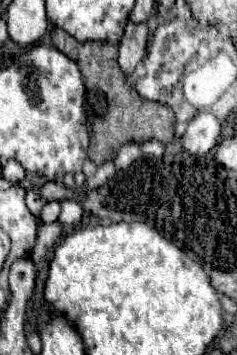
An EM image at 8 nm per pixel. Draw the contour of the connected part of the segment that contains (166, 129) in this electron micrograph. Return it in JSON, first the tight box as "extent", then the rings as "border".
{"extent":[51,27,175,165],"border":[[[53,27],[51,29],[53,45],[65,53],[67,57],[75,59],[83,83],[85,83],[85,97],[91,107],[91,143],[89,143],[89,159],[97,165],[113,159],[117,149],[125,143],[143,143],[149,139],[157,139],[161,143],[171,143],[175,139],[175,113],[169,105],[141,99],[141,95],[127,83],[119,63],[117,63],[117,45],[101,43],[101,41],[77,41],[67,31]]]}

